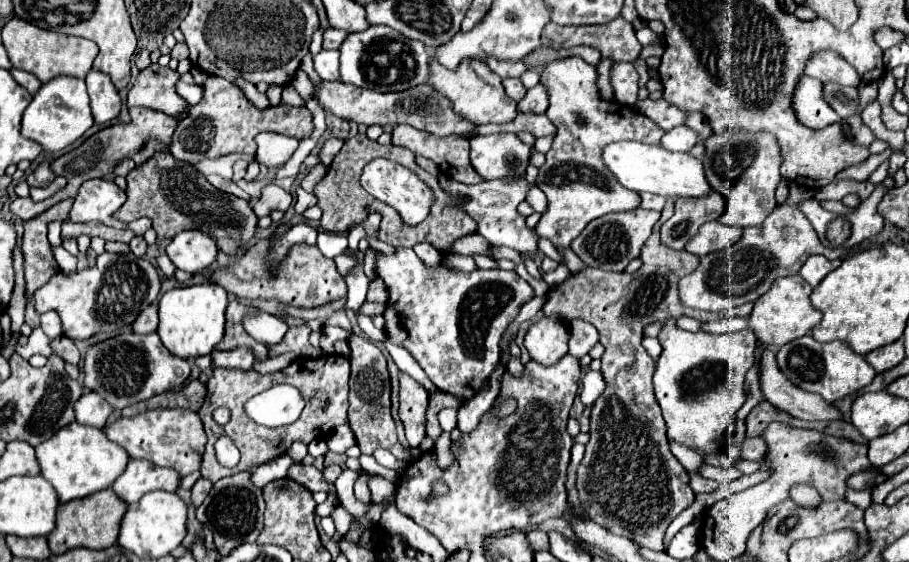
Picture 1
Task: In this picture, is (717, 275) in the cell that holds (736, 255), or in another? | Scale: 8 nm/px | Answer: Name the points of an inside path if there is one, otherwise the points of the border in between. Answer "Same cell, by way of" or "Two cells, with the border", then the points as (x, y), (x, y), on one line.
Same cell, by way of (729, 268)

